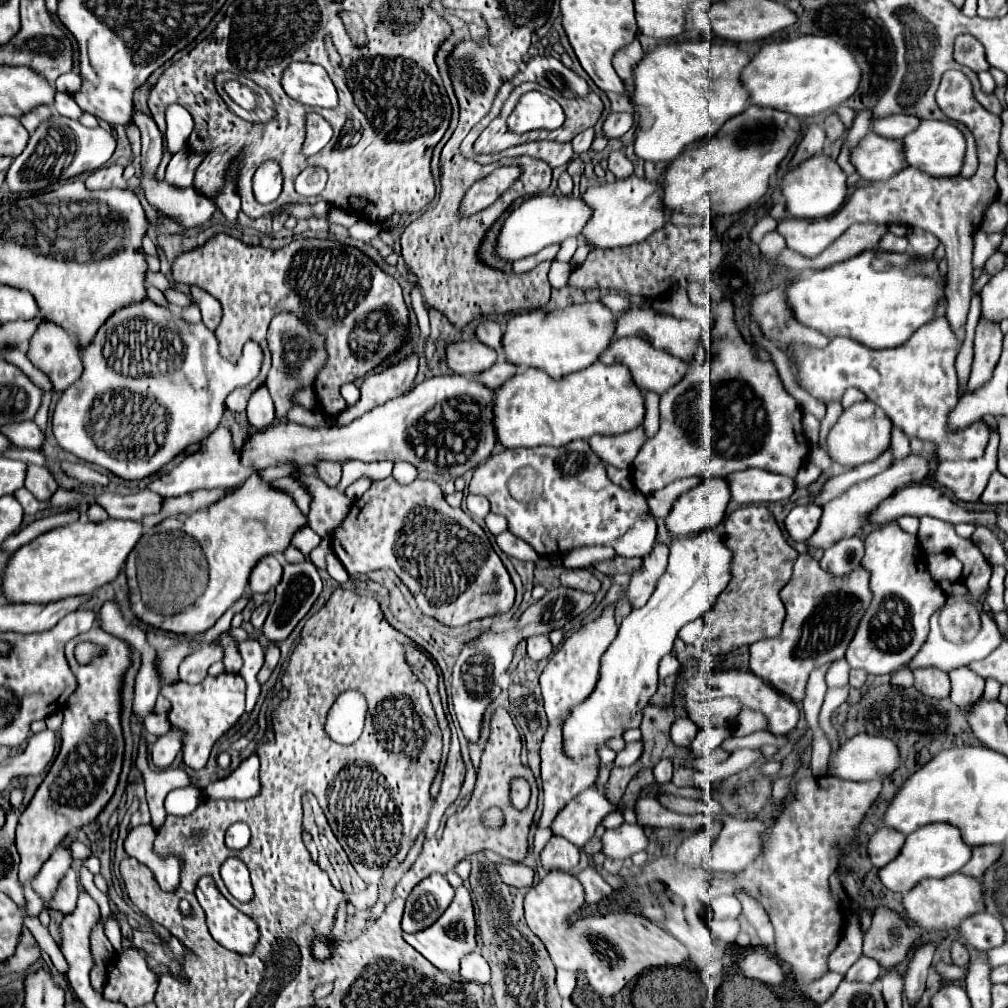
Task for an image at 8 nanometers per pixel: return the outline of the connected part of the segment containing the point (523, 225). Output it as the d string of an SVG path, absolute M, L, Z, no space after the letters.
M535 195L525 199L519 207L515 207L499 235L497 253L503 259L517 261L525 255L533 255L547 245L563 243L567 237L581 235L587 221L593 217L593 209L581 197L561 197L561 195Z

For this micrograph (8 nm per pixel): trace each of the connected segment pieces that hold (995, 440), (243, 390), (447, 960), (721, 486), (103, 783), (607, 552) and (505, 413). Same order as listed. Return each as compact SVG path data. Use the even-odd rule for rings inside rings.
M991 431L989 445L981 459L973 461L945 461L937 467L937 483L955 493L959 501L979 501L993 471L997 471L999 435Z
M261 371L261 375L259 375L255 381L251 381L249 385L239 387L239 389L233 389L233 391L227 395L227 399L225 399L227 409L231 409L231 411L235 411L235 413L243 413L243 411L247 409L249 397L251 397L259 387L265 385L265 377L267 377L267 371Z
M461 885L455 893L453 903L447 907L445 915L433 923L433 927L427 927L425 931L419 933L405 933L403 939L413 945L427 961L431 961L437 969L441 971L459 971L459 963L465 955L477 949L477 925L475 925L475 907L473 907L473 897L471 889L467 885Z
M711 475L675 501L667 517L667 529L675 535L697 535L697 531L715 529L725 517L729 499L729 481Z
M93 627L89 633L77 635L65 645L65 657L73 675L77 677L77 689L67 699L63 707L63 725L61 725L61 751L53 761L45 781L37 789L29 807L21 813L17 825L17 851L21 855L19 863L19 883L21 887L29 883L43 863L51 857L57 843L61 843L71 831L91 823L101 809L111 799L117 777L121 773L123 761L123 735L121 735L121 685L123 673L131 663L131 649L127 643L115 639L107 631ZM89 641L101 645L105 653L93 657L87 665L75 661L75 645Z
M597 545L591 547L581 547L573 549L563 555L563 567L567 569L581 569L581 567L591 567L595 561L603 559L613 559L615 551L613 549L599 549Z
M593 363L585 371L561 379L553 379L541 369L527 367L509 379L505 387L499 387L495 395L497 437L507 449L565 445L593 435L619 435L637 429L645 419L643 391L635 385L625 365Z

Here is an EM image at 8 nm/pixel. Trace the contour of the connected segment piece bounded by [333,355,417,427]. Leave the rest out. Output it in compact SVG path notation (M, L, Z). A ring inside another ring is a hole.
M409 355L405 361L385 369L383 373L377 375L369 373L361 385L359 403L349 407L341 415L333 417L333 423L339 427L349 425L353 419L375 409L377 405L383 405L399 395L405 395L411 389L415 375L417 375L417 355Z

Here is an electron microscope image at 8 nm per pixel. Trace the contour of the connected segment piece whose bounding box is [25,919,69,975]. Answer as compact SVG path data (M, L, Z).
M25 919L25 927L33 933L33 937L35 937L37 943L39 943L39 947L51 957L53 965L57 967L57 971L65 975L65 973L69 971L69 965L67 965L67 961L65 961L59 945L57 945L57 941L49 935L49 931L39 923L39 919Z

